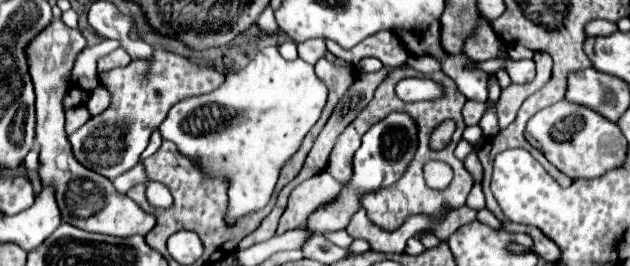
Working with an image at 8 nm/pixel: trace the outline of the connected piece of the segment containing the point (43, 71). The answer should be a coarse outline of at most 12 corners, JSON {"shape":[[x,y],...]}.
{"shape":[[52,20],[26,46],[42,184],[62,220],[146,236],[156,218],[74,156],[70,70],[86,46]]}

